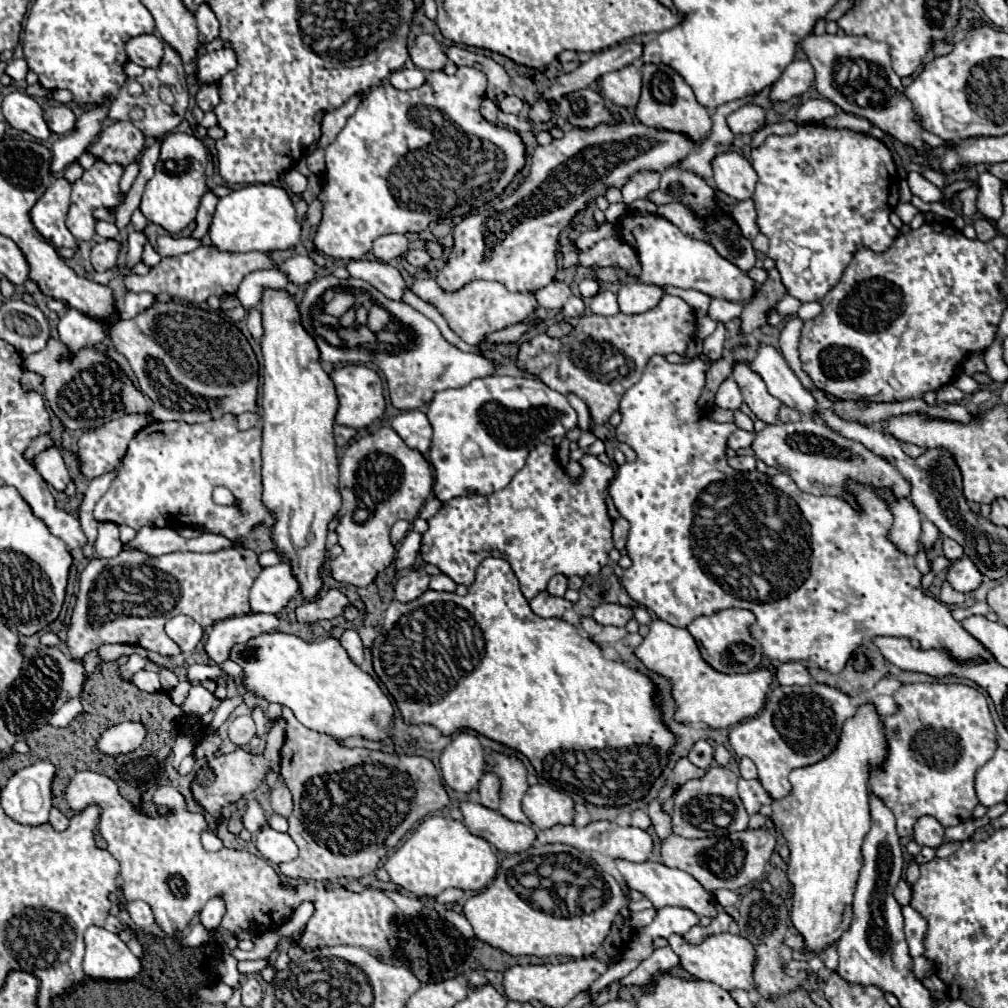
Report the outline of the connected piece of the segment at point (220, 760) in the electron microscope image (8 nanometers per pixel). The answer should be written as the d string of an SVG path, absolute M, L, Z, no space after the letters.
M278 719L278 721L272 723L272 727L268 731L268 735L266 735L266 749L260 755L252 755L246 749L236 749L234 753L220 755L220 757L208 761L196 773L196 779L192 781L192 793L200 801L200 805L208 813L216 813L222 807L226 807L230 803L236 803L244 795L248 795L254 789L258 789L262 779L270 771L280 771L280 749L282 749L282 743L284 743L284 735L286 735L286 721Z

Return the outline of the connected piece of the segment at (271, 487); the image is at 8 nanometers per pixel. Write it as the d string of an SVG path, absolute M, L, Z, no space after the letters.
M264 289L262 299L260 299L260 313L262 313L262 327L264 327L264 335L262 335L262 357L264 357L264 397L262 397L262 483L264 483L264 493L262 493L262 503L274 513L276 523L274 523L274 543L276 543L276 551L284 553L286 559L292 563L294 575L300 581L300 589L304 593L306 599L314 599L320 593L322 587L322 579L320 579L320 567L324 561L324 553L326 553L326 535L328 535L328 523L332 521L332 517L338 513L340 509L340 491L338 491L338 455L336 455L336 441L334 441L334 415L338 409L338 399L336 399L336 391L334 391L334 383L330 379L330 375L322 369L320 365L320 351L318 345L314 343L314 339L310 337L310 333L302 327L300 321L300 311L298 311L298 303L296 299L282 289Z

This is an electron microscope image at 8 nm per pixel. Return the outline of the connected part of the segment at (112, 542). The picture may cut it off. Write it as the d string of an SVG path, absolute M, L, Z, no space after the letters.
M100 523L98 525L98 539L94 549L98 557L114 557L123 548L119 537L119 526L116 523Z

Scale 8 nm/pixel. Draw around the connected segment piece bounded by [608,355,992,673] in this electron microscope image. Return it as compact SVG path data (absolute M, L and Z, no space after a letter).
M654 355L646 369L642 379L630 387L622 401L620 401L620 413L622 413L622 423L616 427L616 439L630 445L638 459L634 463L622 465L614 477L614 481L610 483L610 497L614 499L616 509L620 511L620 515L624 519L628 519L630 523L630 535L628 535L628 555L632 559L632 567L624 569L622 575L622 585L628 591L628 595L638 603L644 605L646 609L650 609L656 617L676 625L676 627L688 627L696 617L702 615L712 615L720 609L732 609L732 607L742 607L748 609L756 615L756 625L752 625L752 635L762 643L764 655L770 659L778 659L782 663L786 661L804 661L804 663L814 663L820 669L826 669L830 673L838 673L842 671L842 667L846 665L848 657L866 641L866 639L874 639L878 635L890 635L890 637L906 637L906 639L916 639L922 649L944 649L950 653L952 659L992 659L990 651L986 651L986 647L982 647L982 643L978 643L950 613L950 609L926 595L922 591L922 573L916 569L914 565L914 557L908 557L904 553L900 553L888 539L886 533L892 525L892 513L888 511L886 503L868 487L862 487L860 483L848 479L846 489L848 493L856 499L858 509L854 509L848 501L844 501L842 497L830 497L830 495L810 495L804 493L796 487L796 483L790 479L790 475L780 473L776 477L768 477L766 475L766 483L736 483L736 471L726 463L726 441L728 437L736 431L734 423L714 423L712 419L708 419L696 405L702 389L706 383L706 363L700 359L694 359L690 363L684 365L672 365L668 363L662 355Z

